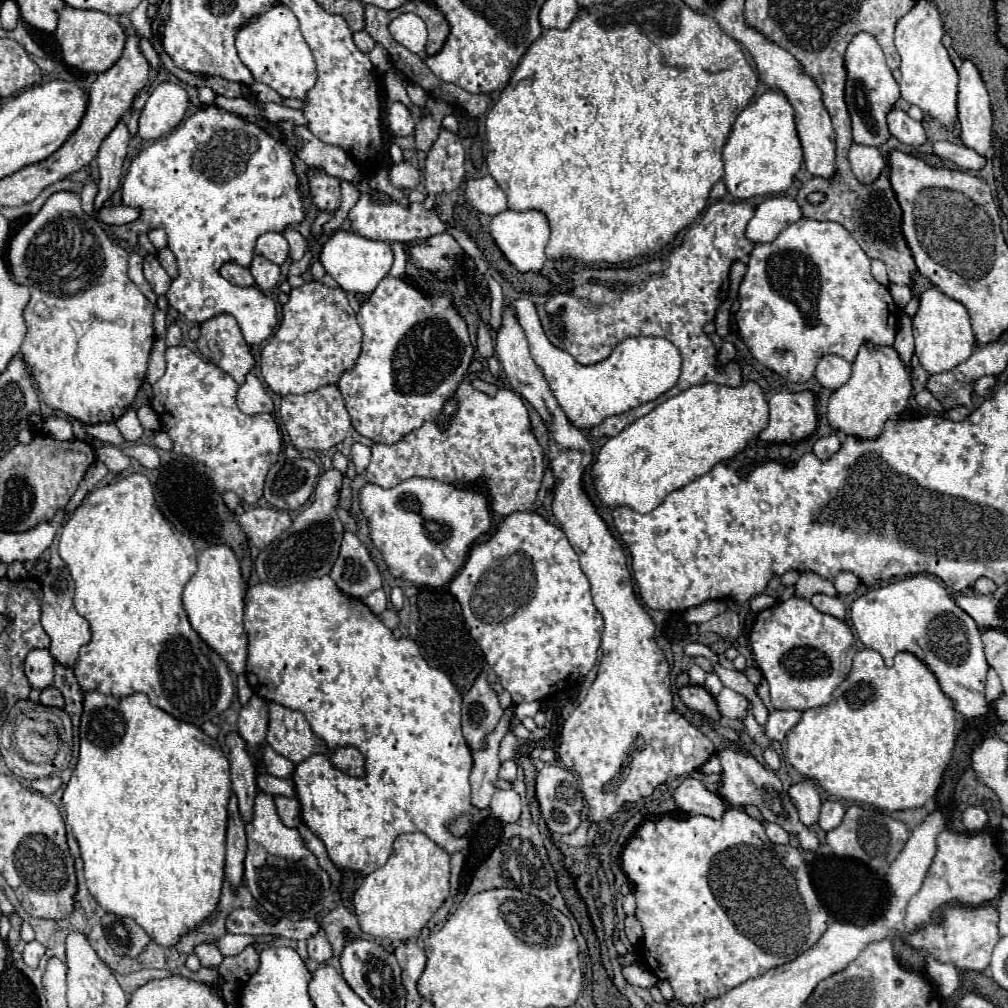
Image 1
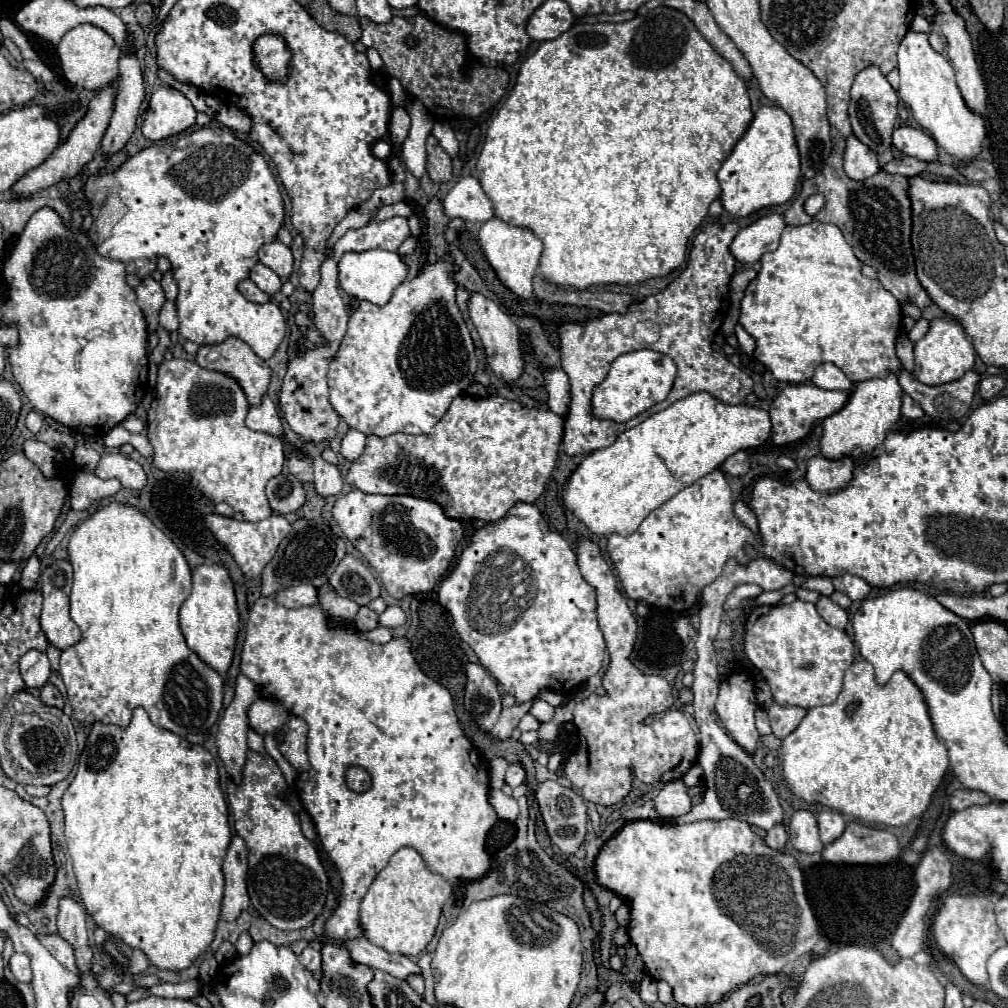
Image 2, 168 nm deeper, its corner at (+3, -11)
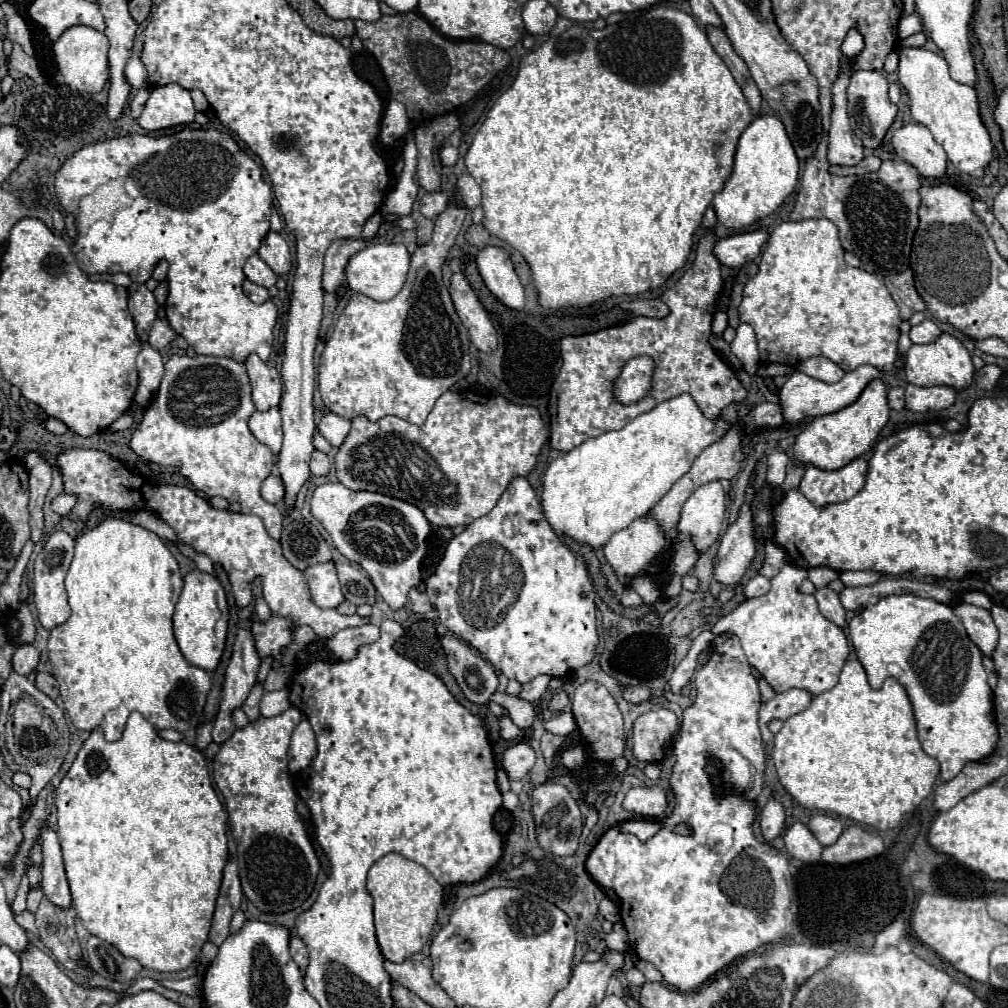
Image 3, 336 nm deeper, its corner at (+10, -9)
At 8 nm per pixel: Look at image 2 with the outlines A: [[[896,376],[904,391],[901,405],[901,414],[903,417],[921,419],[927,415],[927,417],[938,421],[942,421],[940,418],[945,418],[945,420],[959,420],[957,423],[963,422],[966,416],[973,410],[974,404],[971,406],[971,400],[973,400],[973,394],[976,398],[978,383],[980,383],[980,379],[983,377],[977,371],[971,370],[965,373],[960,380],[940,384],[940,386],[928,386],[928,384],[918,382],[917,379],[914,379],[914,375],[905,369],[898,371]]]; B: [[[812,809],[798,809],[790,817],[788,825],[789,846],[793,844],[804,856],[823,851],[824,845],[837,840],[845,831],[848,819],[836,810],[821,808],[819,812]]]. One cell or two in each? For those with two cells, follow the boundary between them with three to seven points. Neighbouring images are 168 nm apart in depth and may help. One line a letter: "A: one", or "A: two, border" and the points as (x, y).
A: two, border (904, 393), (916, 403), (925, 414)
B: two, border (816, 814), (816, 824), (823, 845)

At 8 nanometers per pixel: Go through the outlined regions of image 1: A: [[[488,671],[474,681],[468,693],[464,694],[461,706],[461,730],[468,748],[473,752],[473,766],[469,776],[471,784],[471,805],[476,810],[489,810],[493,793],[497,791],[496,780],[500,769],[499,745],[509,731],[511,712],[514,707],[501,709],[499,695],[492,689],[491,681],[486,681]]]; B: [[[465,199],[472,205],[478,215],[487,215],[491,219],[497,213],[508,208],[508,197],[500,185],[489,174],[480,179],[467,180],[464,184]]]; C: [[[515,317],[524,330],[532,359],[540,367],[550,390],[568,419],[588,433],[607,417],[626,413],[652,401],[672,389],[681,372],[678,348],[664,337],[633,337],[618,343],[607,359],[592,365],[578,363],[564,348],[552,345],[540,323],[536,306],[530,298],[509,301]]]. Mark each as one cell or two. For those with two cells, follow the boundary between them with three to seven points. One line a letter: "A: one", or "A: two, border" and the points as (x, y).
A: two, border (504, 710), (495, 727), (485, 738), (484, 747), (480, 750), (472, 751)
B: one
C: one

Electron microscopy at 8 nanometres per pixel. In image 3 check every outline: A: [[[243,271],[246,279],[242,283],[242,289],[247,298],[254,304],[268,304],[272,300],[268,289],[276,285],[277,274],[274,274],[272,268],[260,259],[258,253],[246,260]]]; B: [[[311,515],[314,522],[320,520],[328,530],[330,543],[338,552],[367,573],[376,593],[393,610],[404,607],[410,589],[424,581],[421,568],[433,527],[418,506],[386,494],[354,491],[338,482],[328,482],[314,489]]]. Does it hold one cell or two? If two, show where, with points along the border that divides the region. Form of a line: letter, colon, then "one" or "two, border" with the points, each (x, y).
A: two, border (246, 279), (263, 285), (267, 289)
B: one

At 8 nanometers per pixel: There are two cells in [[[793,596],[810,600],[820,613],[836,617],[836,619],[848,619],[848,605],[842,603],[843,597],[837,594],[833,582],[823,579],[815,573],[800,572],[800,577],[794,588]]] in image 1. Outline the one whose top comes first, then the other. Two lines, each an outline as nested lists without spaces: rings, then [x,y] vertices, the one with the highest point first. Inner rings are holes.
[[[800,572],[800,577],[795,585],[793,596],[810,600],[810,598],[817,593],[829,596],[838,595],[833,582],[823,579],[812,572]]]
[[[817,593],[810,598],[810,603],[814,606],[820,613],[836,617],[836,619],[846,620],[848,619],[848,605],[842,603],[844,601],[843,597],[829,596],[822,593]]]

